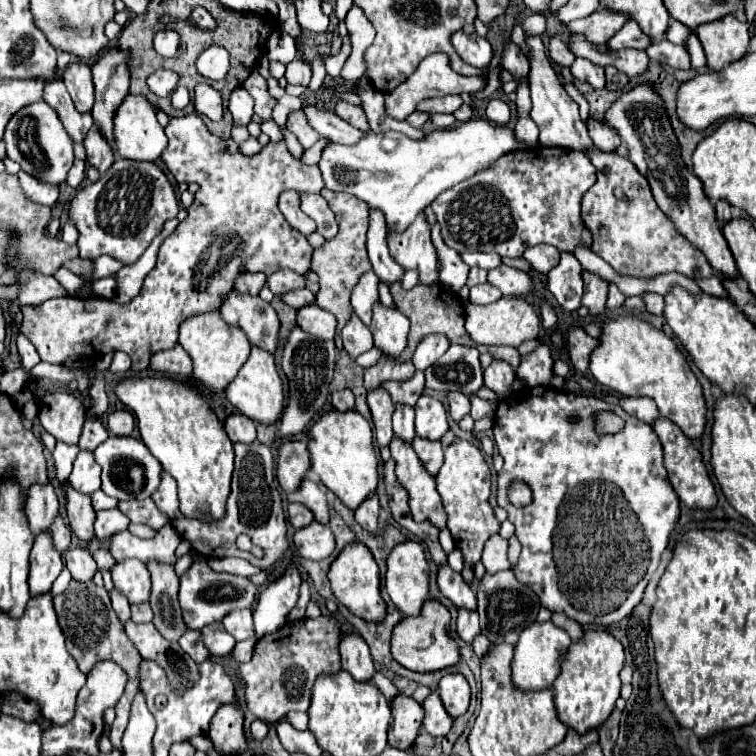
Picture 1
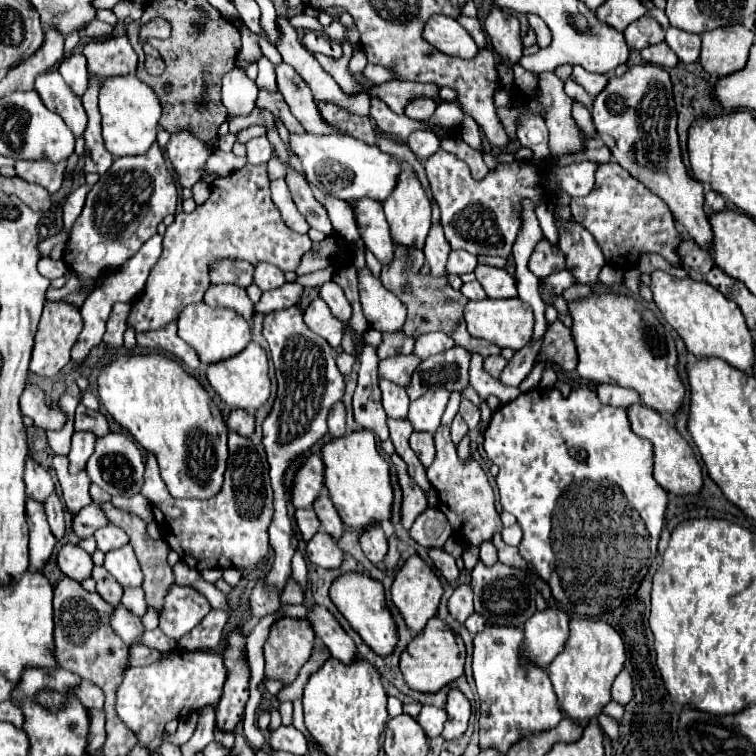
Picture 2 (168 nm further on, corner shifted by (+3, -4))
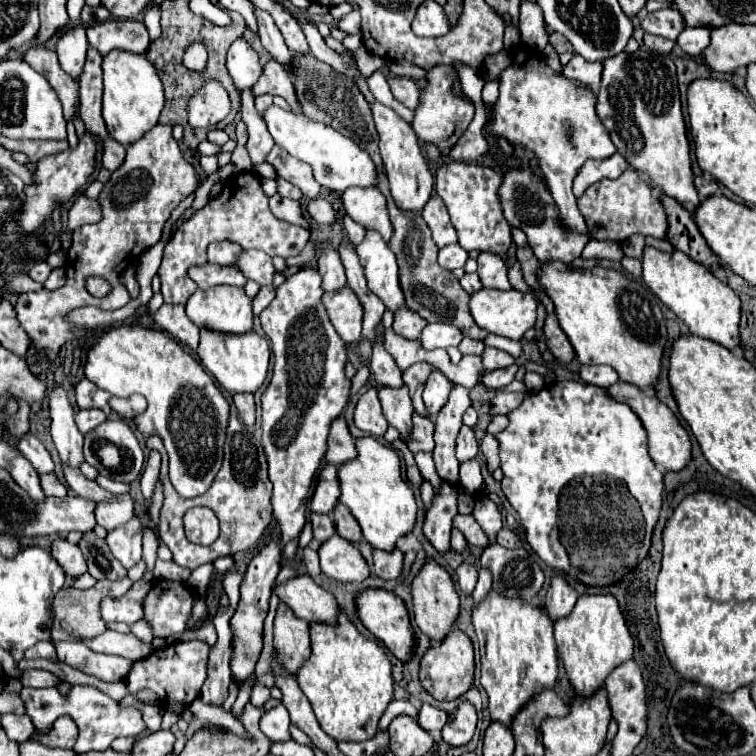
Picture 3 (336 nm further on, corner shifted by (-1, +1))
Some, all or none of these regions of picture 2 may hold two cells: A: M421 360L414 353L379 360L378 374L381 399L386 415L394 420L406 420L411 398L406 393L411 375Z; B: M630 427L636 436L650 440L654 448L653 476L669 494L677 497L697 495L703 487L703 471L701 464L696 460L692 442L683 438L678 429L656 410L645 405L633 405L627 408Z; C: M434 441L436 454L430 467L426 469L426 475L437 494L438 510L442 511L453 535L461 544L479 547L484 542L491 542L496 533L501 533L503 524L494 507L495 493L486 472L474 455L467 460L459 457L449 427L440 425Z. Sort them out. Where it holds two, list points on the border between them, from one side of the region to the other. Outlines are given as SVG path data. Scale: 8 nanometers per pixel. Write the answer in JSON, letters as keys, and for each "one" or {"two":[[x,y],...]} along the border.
{"A":{"two":[[379,378],[388,379],[405,389]]},"B":"one","C":"one"}

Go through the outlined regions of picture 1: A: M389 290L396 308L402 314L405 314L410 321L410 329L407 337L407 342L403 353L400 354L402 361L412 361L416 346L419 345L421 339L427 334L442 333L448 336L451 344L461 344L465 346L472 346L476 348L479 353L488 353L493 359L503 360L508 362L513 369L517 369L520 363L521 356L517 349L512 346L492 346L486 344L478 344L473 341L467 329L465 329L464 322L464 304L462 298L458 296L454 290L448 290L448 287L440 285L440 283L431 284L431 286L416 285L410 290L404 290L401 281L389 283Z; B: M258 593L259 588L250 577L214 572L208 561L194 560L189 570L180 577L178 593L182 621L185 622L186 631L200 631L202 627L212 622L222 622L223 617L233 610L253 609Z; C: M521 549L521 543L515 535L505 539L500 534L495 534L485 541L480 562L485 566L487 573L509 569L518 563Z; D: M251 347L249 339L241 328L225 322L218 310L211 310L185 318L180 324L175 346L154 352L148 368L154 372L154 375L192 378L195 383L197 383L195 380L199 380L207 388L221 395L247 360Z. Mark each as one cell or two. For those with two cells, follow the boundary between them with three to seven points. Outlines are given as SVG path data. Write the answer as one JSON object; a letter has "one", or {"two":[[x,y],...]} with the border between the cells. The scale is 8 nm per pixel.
{"A":"one","B":"one","C":{"two":[[508,539],[507,559],[511,567]]},"D":{"two":[[178,341],[191,359],[192,377]]}}

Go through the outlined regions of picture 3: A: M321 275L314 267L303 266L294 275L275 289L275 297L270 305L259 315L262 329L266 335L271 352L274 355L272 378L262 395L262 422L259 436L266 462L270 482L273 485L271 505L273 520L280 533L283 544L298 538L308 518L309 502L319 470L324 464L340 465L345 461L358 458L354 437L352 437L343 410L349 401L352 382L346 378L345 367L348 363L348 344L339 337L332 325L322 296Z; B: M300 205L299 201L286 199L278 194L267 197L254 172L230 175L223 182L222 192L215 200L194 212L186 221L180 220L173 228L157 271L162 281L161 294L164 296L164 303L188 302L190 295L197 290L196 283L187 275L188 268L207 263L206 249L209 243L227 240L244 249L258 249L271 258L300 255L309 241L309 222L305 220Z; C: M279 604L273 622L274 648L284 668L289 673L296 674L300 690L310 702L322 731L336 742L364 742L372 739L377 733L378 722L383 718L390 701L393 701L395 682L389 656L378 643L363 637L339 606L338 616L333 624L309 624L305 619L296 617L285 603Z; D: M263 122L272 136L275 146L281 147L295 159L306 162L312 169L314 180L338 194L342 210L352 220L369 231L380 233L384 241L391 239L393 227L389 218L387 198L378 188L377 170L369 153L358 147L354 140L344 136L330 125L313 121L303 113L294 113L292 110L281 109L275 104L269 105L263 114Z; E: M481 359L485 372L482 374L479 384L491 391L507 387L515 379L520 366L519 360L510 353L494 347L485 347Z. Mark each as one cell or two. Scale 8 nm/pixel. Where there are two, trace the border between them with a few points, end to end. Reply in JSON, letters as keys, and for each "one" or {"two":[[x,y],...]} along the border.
{"A":{"two":[[342,414],[330,424],[326,440],[327,449],[324,453],[324,463]]},"B":{"two":[[269,197],[268,206],[275,216],[287,222],[300,224],[306,228]]},"C":{"two":[[309,624],[310,654],[295,673]]},"D":{"two":[[375,186],[352,186],[346,188],[339,195]]},"E":{"two":[[518,363],[501,368],[485,371]]}}

